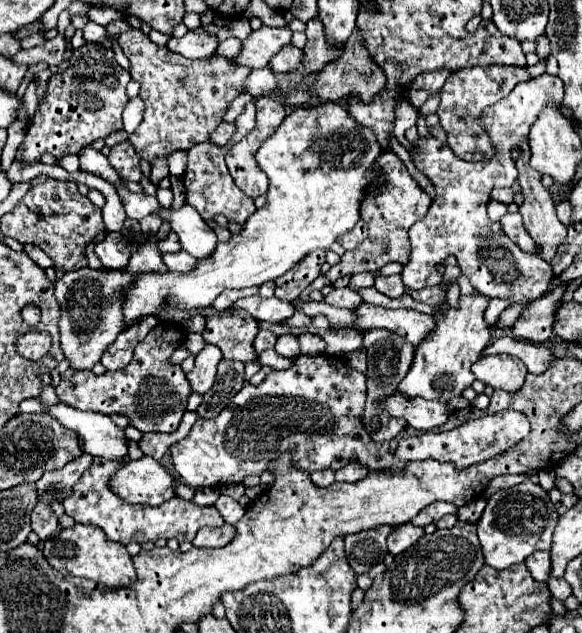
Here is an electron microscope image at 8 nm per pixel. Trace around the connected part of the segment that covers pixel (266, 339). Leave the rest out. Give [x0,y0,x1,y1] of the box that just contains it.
[254,329,278,353]

